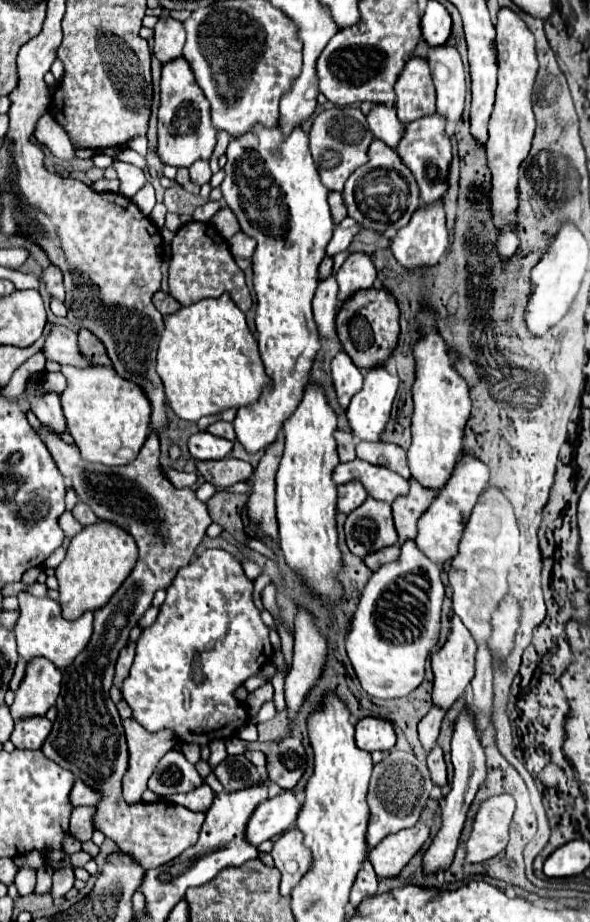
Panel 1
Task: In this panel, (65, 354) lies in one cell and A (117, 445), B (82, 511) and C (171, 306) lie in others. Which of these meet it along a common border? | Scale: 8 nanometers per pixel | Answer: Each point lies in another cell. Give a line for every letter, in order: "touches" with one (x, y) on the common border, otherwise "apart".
A: touches (76, 366)
B: apart
C: apart

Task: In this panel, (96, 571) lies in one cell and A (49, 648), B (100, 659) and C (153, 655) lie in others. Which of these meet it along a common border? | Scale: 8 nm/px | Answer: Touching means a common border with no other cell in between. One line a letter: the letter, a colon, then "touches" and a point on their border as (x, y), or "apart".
A: touches (71, 619)
B: touches (134, 564)
C: apart

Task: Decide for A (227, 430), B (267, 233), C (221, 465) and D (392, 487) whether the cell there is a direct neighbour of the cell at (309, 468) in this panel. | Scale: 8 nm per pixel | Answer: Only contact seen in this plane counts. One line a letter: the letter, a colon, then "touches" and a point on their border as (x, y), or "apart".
A: apart
B: touches (296, 408)
C: apart
D: touches (332, 474)

